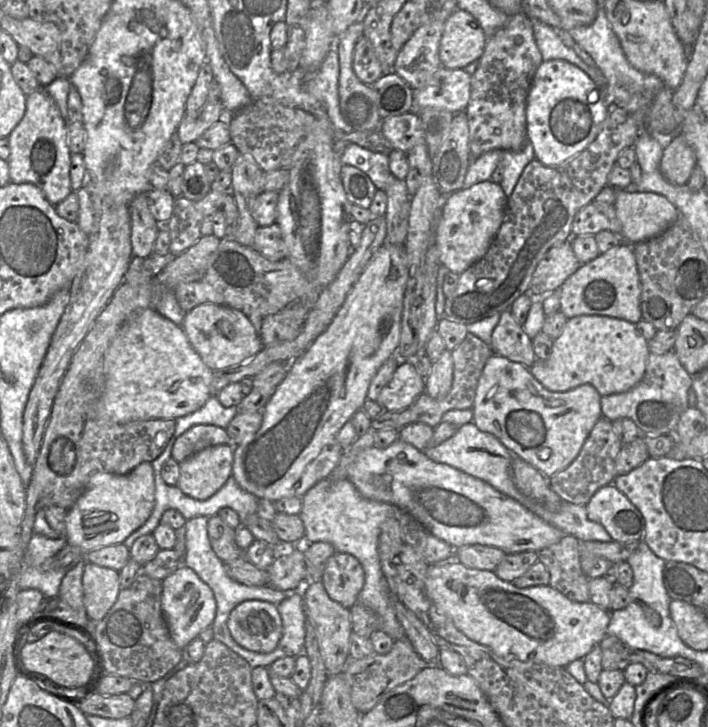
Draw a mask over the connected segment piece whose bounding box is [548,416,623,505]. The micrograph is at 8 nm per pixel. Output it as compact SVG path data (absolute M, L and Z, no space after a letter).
M602 416L591 430L576 459L567 468L548 478L549 486L563 501L587 505L600 488L613 483L615 463L622 446L612 422Z

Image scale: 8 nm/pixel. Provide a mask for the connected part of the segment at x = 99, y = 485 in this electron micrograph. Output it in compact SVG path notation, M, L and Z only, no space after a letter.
M142 462L132 471L125 475L107 472L97 472L89 480L85 491L77 499L71 508L67 510L66 523L66 546L53 558L42 566L43 570L59 570L70 563L83 561L86 554L94 549L123 543L123 541L137 530L150 516L155 503L154 471L151 462Z

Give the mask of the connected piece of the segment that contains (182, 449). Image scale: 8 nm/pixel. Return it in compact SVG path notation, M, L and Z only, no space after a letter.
M207 424L195 425L177 438L172 457L180 463L207 447L222 444L232 444L226 429Z

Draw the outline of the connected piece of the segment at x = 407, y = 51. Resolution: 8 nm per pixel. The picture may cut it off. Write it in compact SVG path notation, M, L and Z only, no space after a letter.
M434 21L419 27L398 52L393 71L413 89L425 87L442 67L440 40L445 21Z

